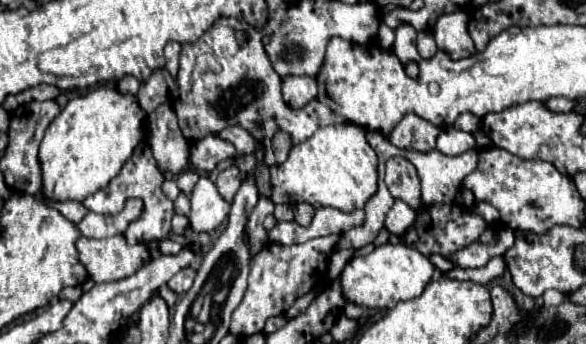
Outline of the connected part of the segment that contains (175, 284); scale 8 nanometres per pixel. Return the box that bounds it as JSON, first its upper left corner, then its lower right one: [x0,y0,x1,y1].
[168,268,194,296]

